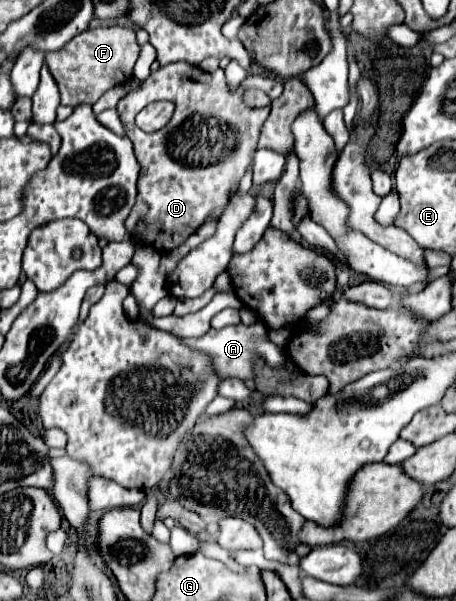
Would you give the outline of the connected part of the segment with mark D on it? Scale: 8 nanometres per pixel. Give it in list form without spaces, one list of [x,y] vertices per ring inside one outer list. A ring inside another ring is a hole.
[[[178,61],[174,65],[160,67],[150,73],[146,81],[118,103],[118,113],[124,129],[134,143],[134,153],[140,163],[138,199],[128,219],[128,229],[134,231],[138,219],[148,225],[146,243],[154,249],[174,249],[182,245],[206,219],[206,215],[228,203],[234,189],[238,189],[244,173],[252,165],[258,149],[260,129],[270,113],[270,105],[262,109],[250,109],[242,103],[246,87],[260,87],[276,99],[282,95],[282,79],[270,79],[262,75],[248,75],[238,89],[228,89],[224,69],[206,73],[196,65]],[[168,99],[176,103],[172,121],[156,131],[144,133],[136,127],[134,117],[146,105]]]

